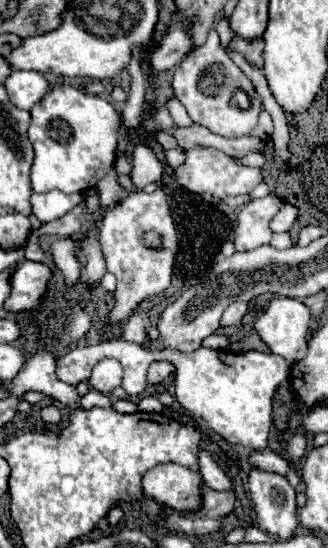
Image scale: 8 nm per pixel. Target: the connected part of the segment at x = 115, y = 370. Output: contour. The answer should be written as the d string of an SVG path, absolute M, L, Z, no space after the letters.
M104 358L92 368L88 384L98 392L110 394L114 388L118 388L122 384L122 374L124 374L124 368L118 360Z

